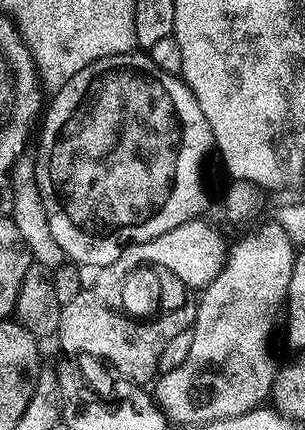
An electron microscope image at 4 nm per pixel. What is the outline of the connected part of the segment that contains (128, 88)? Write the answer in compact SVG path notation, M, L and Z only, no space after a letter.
M133 51L114 55L106 59L98 59L90 63L90 67L82 67L74 79L70 79L65 85L59 86L51 94L46 105L46 112L42 117L42 124L38 129L38 141L40 146L34 152L36 163L36 182L42 191L42 203L46 207L46 219L50 219L50 235L62 247L65 258L77 266L100 265L107 267L113 265L129 245L137 241L149 241L158 239L158 235L166 235L166 231L174 231L187 221L197 220L204 209L204 160L214 149L210 123L206 123L206 115L202 115L202 107L198 107L198 99L188 90L180 77L170 75L162 71L162 67L154 67L154 63L148 58L147 52Z

